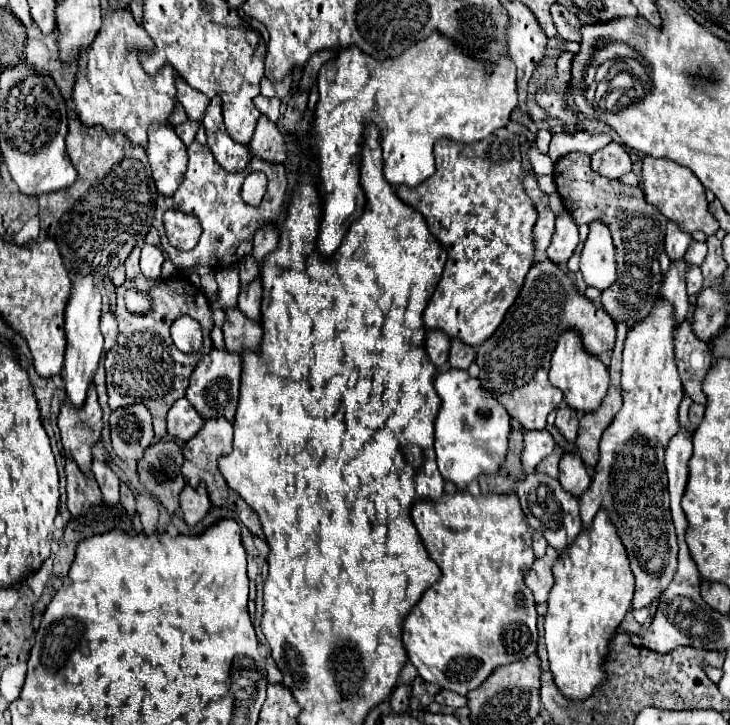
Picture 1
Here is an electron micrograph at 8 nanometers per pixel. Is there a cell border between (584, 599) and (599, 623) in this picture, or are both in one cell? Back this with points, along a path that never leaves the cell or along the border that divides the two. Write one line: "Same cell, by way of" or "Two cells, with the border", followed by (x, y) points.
Same cell, by way of (592, 607)

